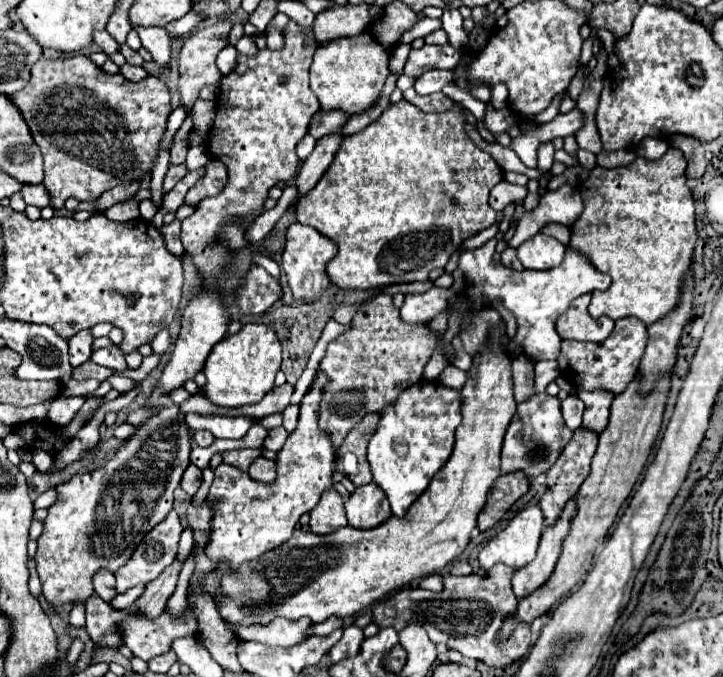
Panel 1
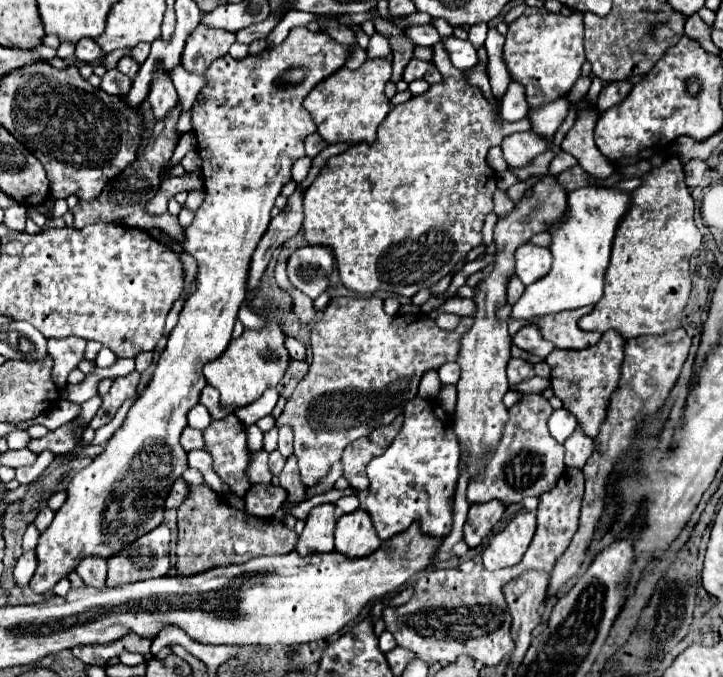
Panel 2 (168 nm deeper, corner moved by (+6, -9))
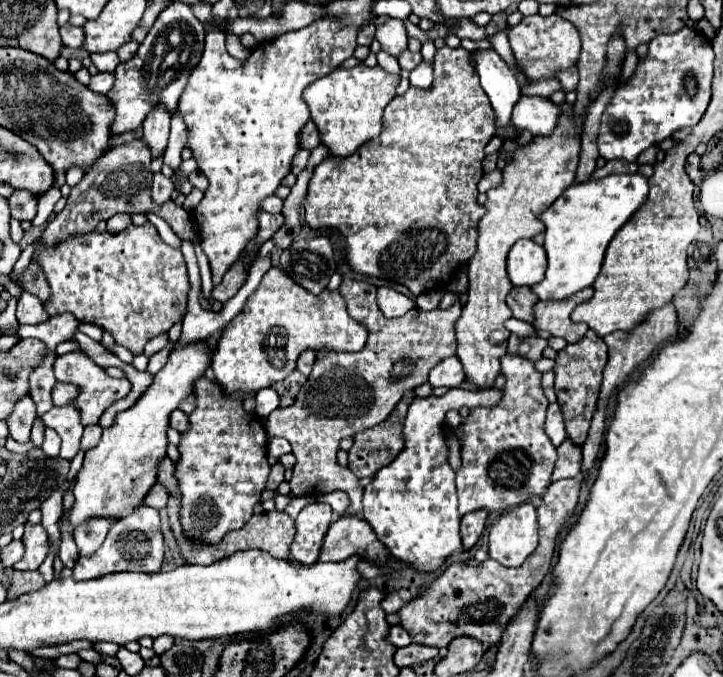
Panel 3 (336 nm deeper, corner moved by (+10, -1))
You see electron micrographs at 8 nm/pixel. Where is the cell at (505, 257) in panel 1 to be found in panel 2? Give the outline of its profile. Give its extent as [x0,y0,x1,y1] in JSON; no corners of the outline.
[507,276,525,306]

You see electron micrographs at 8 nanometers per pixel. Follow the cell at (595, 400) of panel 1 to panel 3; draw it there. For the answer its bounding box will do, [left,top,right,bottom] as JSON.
[553,440,581,480]

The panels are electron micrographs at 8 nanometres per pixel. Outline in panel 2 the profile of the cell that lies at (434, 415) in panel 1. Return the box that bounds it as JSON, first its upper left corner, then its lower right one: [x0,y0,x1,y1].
[363,396,459,540]

